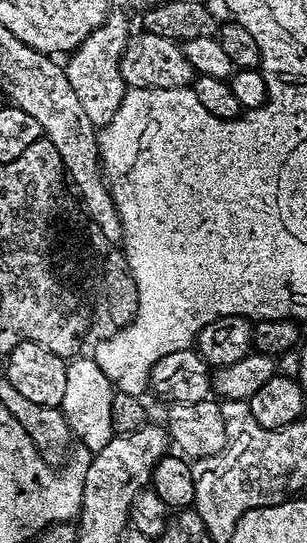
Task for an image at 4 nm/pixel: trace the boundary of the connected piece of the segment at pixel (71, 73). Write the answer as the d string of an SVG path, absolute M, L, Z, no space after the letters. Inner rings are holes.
M116 18L104 20L98 28L91 30L91 34L79 47L73 49L66 59L70 60L64 61L67 82L71 82L83 110L87 113L87 118L91 118L95 126L108 124L113 111L125 97L127 85L121 73L121 55L130 38L131 31L129 32L127 21Z

